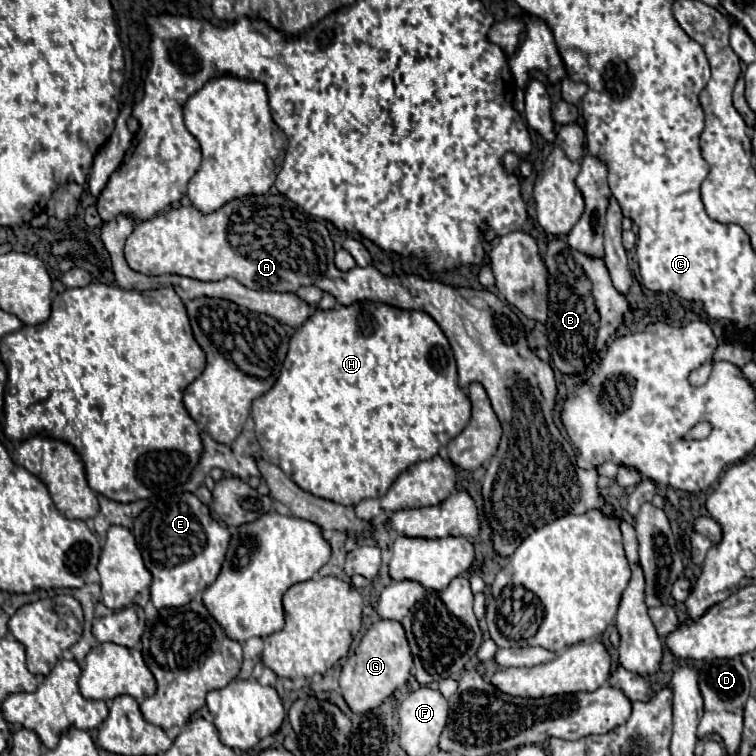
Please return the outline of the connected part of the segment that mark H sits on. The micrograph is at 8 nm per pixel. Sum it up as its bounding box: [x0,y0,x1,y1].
[250,302,470,504]

